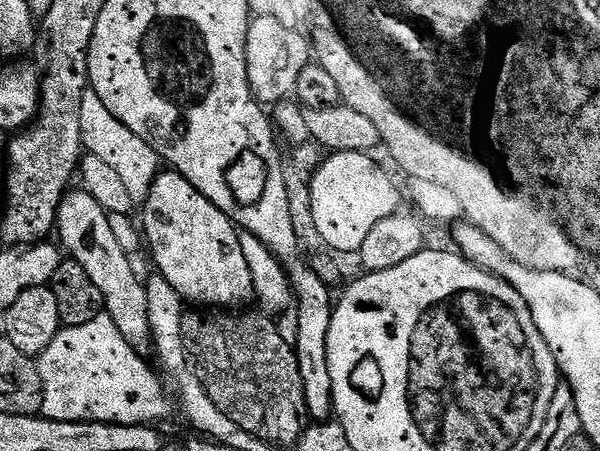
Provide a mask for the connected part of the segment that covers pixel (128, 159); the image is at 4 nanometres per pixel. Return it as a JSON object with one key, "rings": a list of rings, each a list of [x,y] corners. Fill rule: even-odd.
{"rings":[[[87,95],[80,103],[80,131],[84,138],[85,152],[94,153],[99,159],[104,159],[104,163],[109,163],[119,173],[125,190],[128,195],[132,195],[135,203],[145,202],[152,183],[160,172],[160,158],[152,146],[144,143],[140,135],[128,131],[128,127],[117,121],[108,111],[108,107],[104,107],[104,103],[100,103],[100,99],[93,95]]]}

